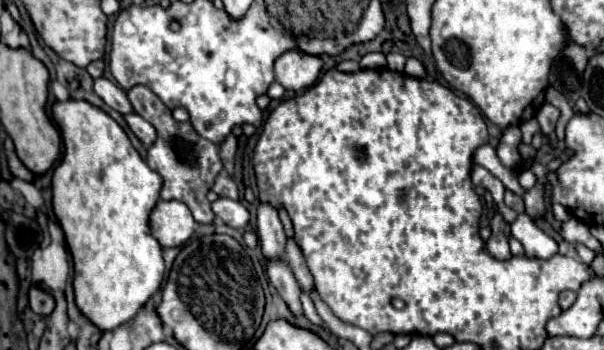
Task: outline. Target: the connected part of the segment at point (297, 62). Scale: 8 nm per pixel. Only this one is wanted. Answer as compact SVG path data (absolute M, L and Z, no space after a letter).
M290 49L274 61L274 75L284 89L304 91L316 83L322 65L320 57L300 53L300 49Z

